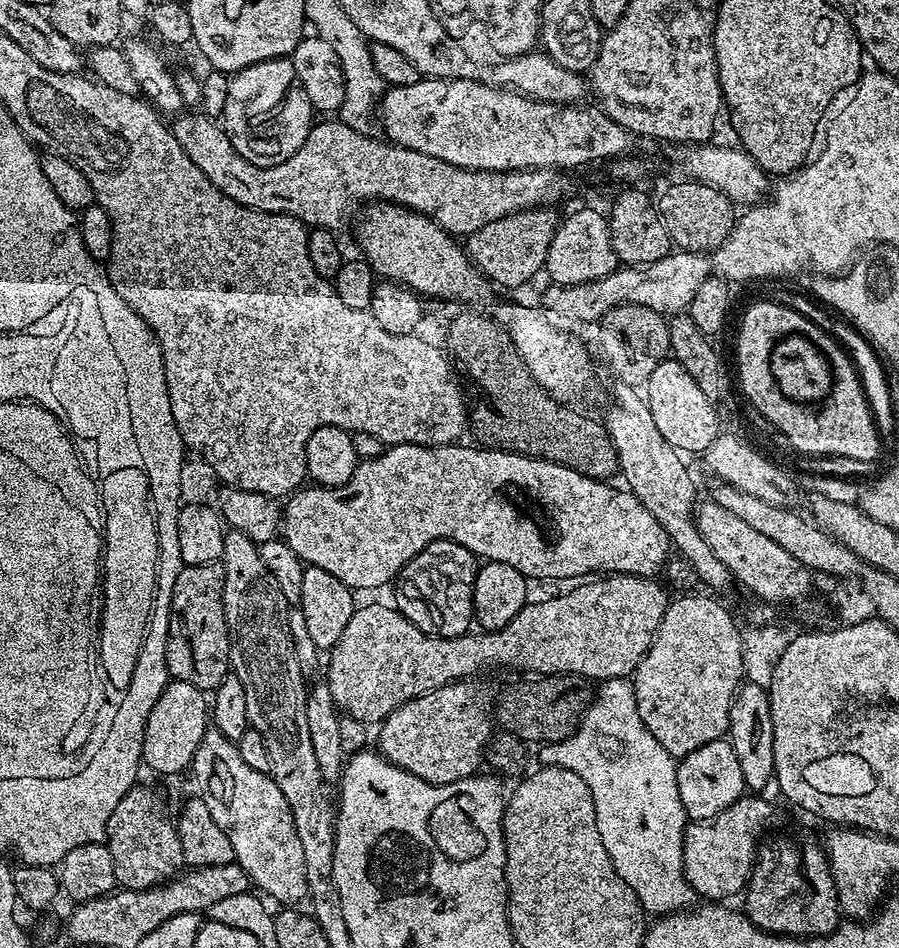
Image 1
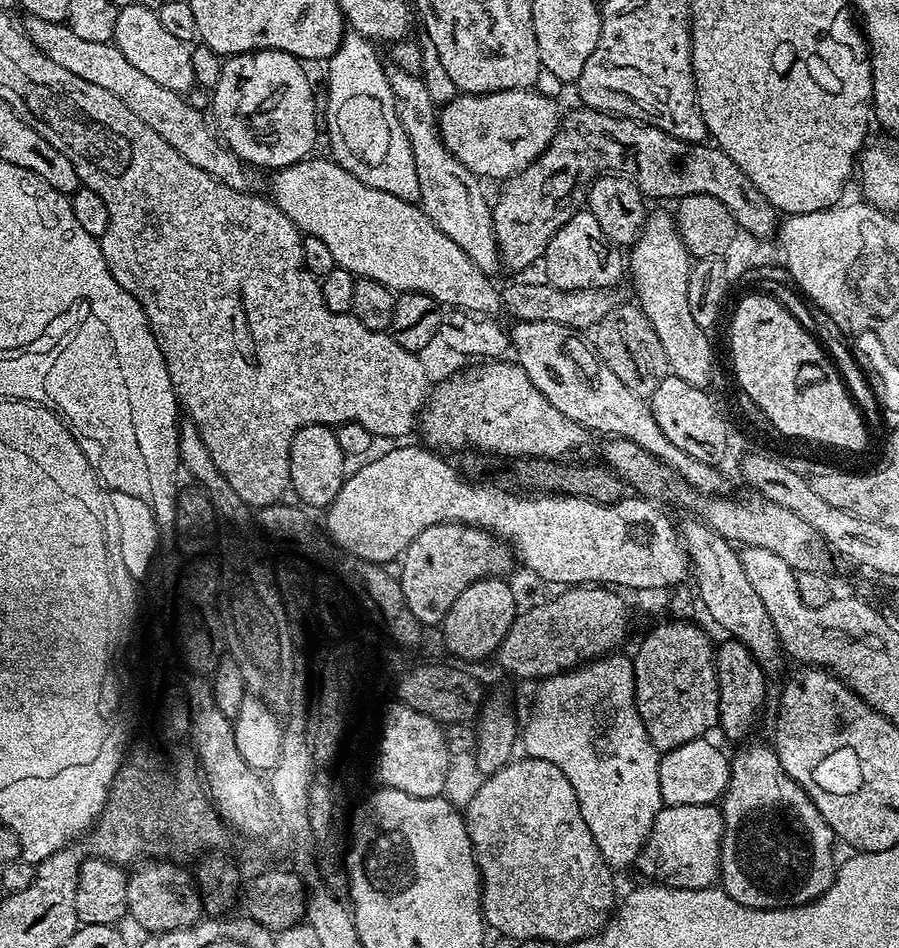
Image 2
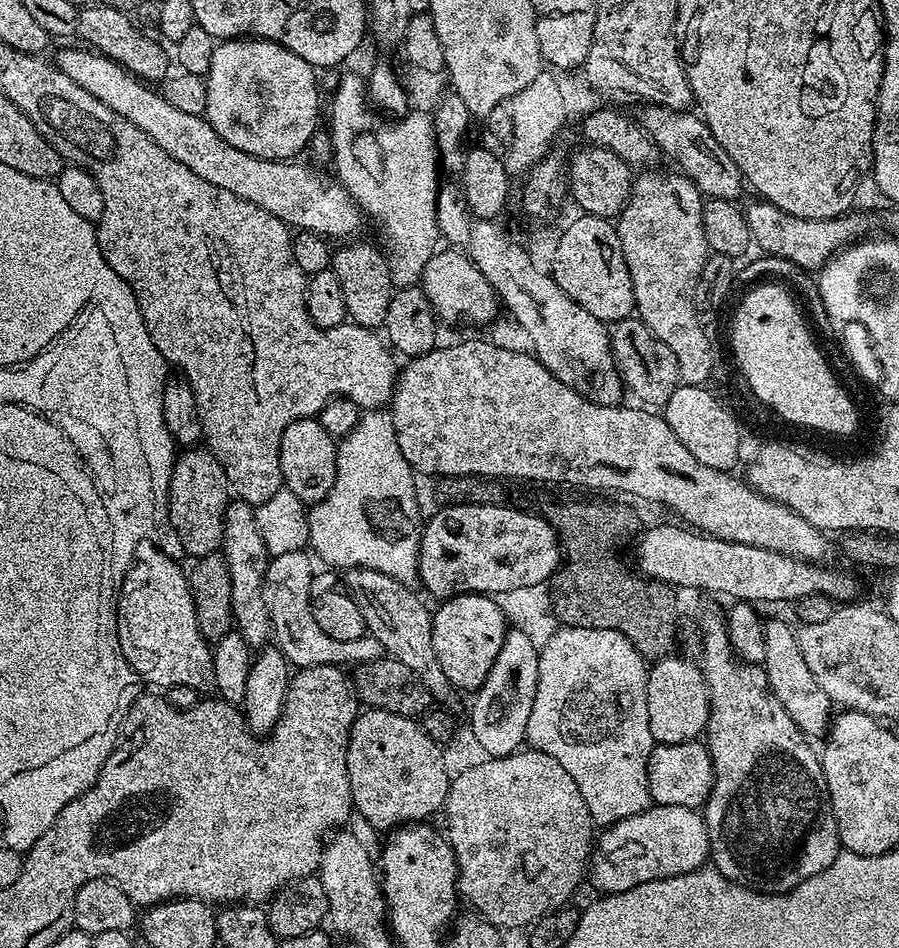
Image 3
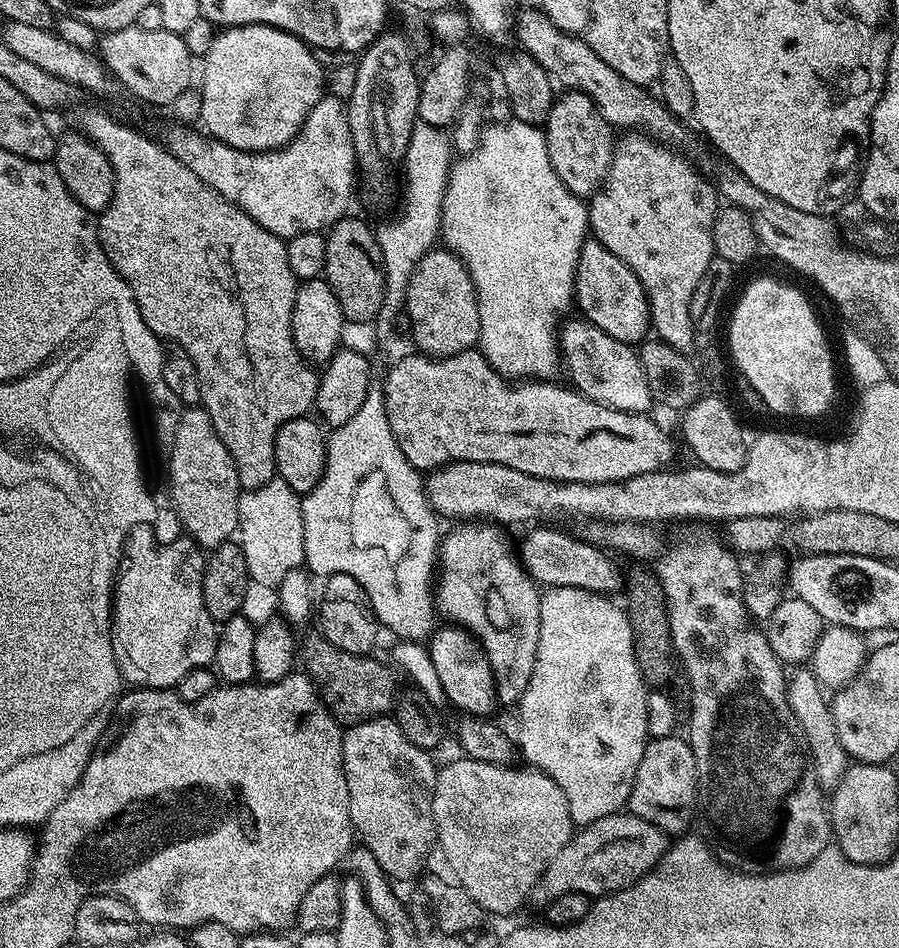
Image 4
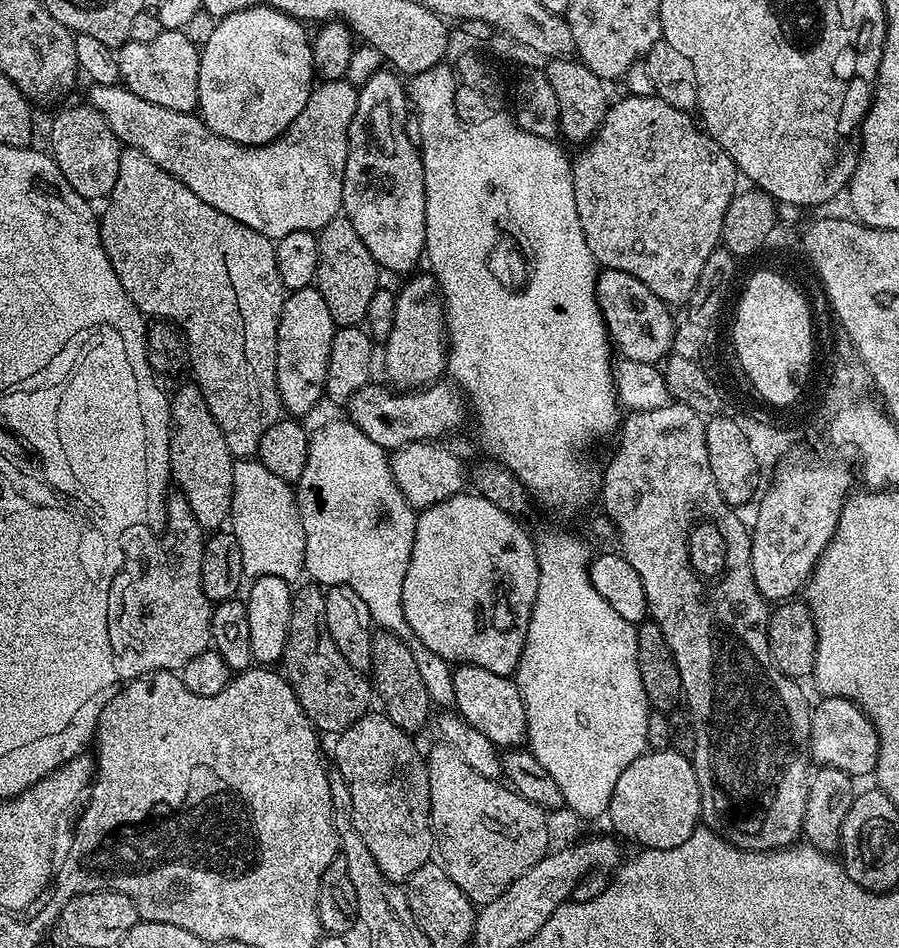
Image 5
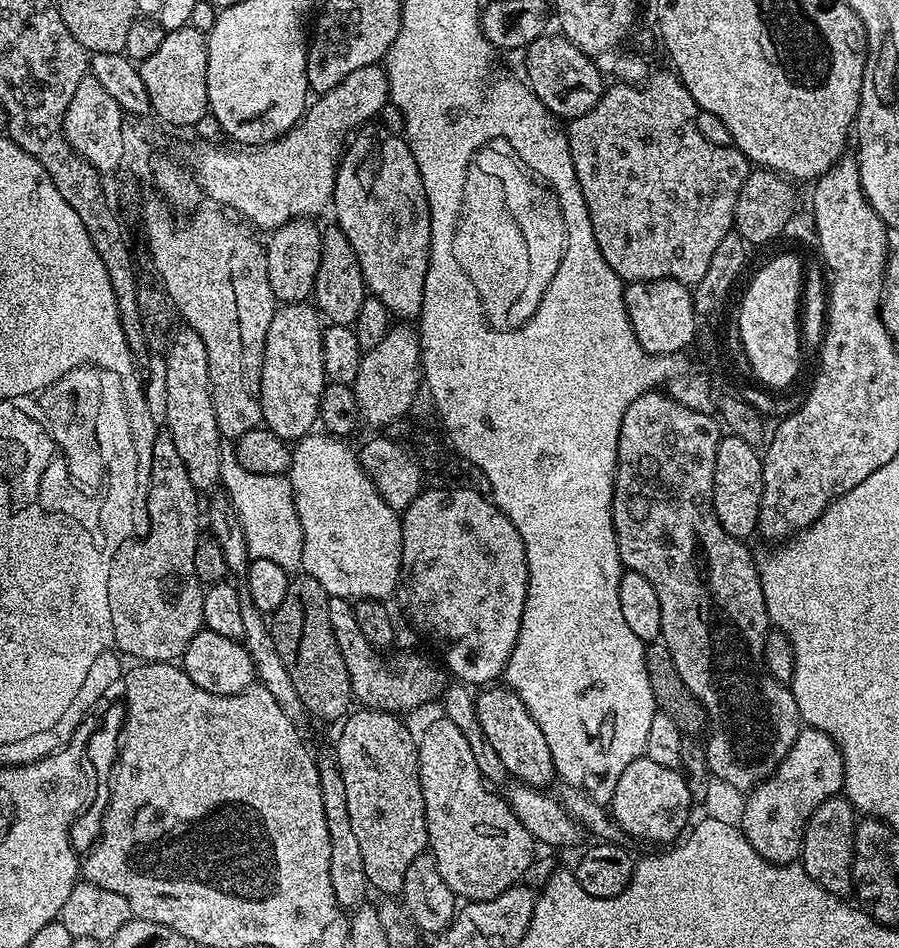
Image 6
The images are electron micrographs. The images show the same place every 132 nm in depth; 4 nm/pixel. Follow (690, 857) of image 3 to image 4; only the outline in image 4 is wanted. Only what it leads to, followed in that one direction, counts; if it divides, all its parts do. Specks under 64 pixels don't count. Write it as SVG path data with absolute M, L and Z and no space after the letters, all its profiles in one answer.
M617 814L598 818L598 822L585 824L573 835L572 841L546 866L531 899L547 906L562 894L586 894L590 898L609 896L634 886L663 858L670 844L666 833L658 826L631 814Z

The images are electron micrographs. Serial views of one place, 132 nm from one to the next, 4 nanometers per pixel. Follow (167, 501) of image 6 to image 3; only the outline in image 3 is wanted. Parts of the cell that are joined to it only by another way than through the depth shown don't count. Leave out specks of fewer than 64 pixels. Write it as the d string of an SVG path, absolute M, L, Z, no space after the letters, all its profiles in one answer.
M144 550L139 567L132 569L124 588L124 608L116 610L120 627L116 637L128 664L140 668L136 674L141 681L149 680L160 690L174 686L190 686L198 694L215 689L213 645L202 638L198 630L198 614L188 585L188 572L179 563L169 564L171 557Z

